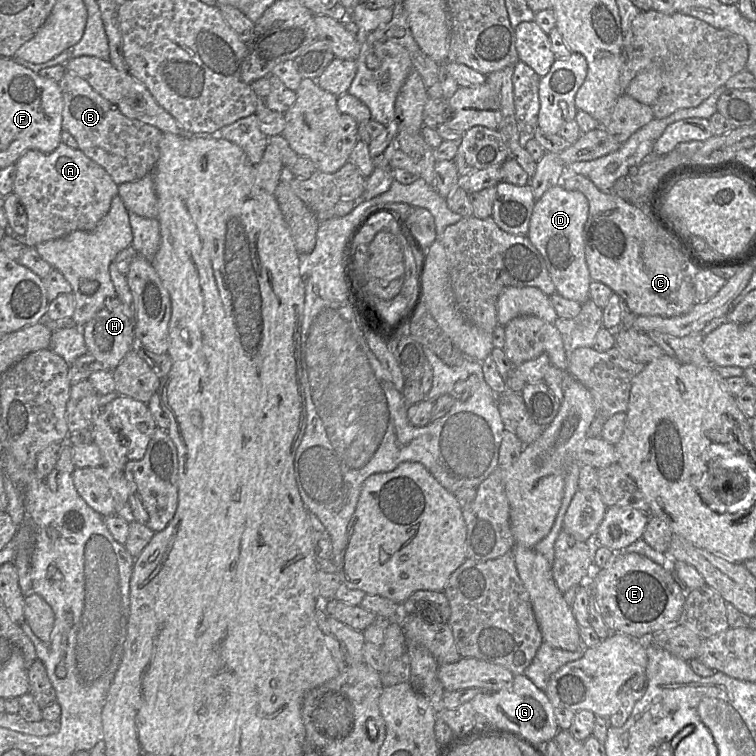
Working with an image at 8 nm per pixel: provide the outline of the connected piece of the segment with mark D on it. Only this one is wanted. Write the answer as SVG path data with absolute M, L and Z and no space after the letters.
M561 185L553 186L536 201L527 234L546 263L556 293L581 305L590 299L592 281L584 247L584 226L588 212L589 203L583 193L566 190Z

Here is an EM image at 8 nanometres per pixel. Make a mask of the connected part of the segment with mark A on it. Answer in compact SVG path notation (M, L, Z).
M64 143L51 153L29 150L15 163L13 193L25 207L28 225L20 240L27 246L62 238L74 231L91 231L108 213L118 185L106 170L82 151Z

